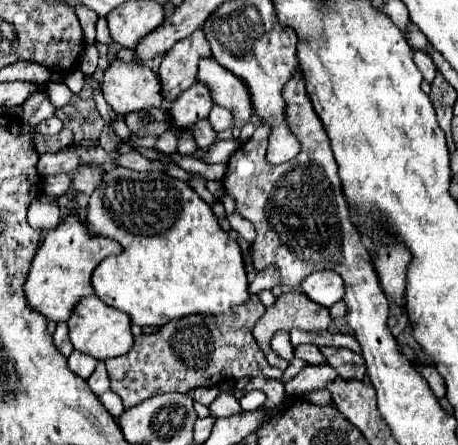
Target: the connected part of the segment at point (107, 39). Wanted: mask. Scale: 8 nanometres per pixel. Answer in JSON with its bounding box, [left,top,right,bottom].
[96,17,113,45]

